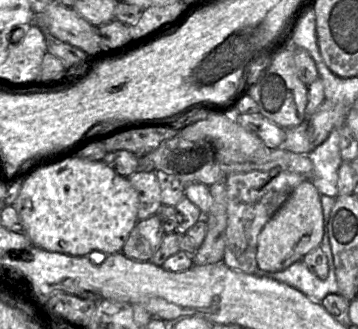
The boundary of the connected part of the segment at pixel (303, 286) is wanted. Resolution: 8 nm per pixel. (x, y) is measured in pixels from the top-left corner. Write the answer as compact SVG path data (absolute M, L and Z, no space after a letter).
M326 228L319 247L323 250L327 258L328 274L325 279L320 279L313 274L302 260L282 271L267 272L259 269L256 270L255 274L285 283L299 290L309 299L322 302L327 295L338 293L339 289L332 249Z

